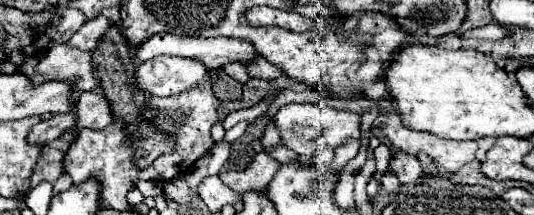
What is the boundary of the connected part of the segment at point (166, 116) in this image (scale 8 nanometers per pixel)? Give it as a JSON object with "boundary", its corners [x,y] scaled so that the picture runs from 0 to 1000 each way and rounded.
{"boundary":[[[384,377],[361,414],[350,414],[343,433],[320,442],[320,451],[279,442],[272,460],[272,507],[268,507],[264,544],[272,544],[279,572],[287,572],[290,591],[298,591],[316,637],[328,647],[324,712],[298,730],[294,758],[283,767],[283,786],[294,786],[294,833],[316,842],[335,814],[346,814],[365,767],[369,740],[376,740],[380,721],[388,721],[399,693],[403,665],[395,637],[395,591],[410,563],[410,535],[406,535],[410,479],[414,470],[399,442],[391,377]]]}

